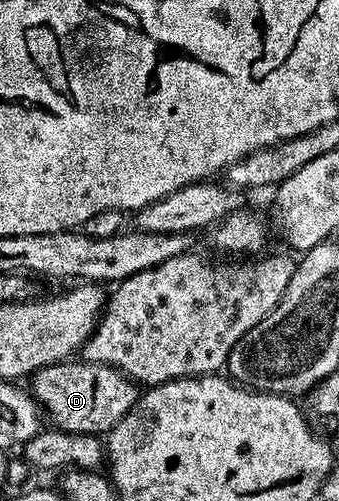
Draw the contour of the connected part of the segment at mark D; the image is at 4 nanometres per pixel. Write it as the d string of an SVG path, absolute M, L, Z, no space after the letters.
M86 360L75 361L54 362L35 371L29 378L31 395L45 411L54 429L106 436L134 408L139 400L140 387L117 368Z

